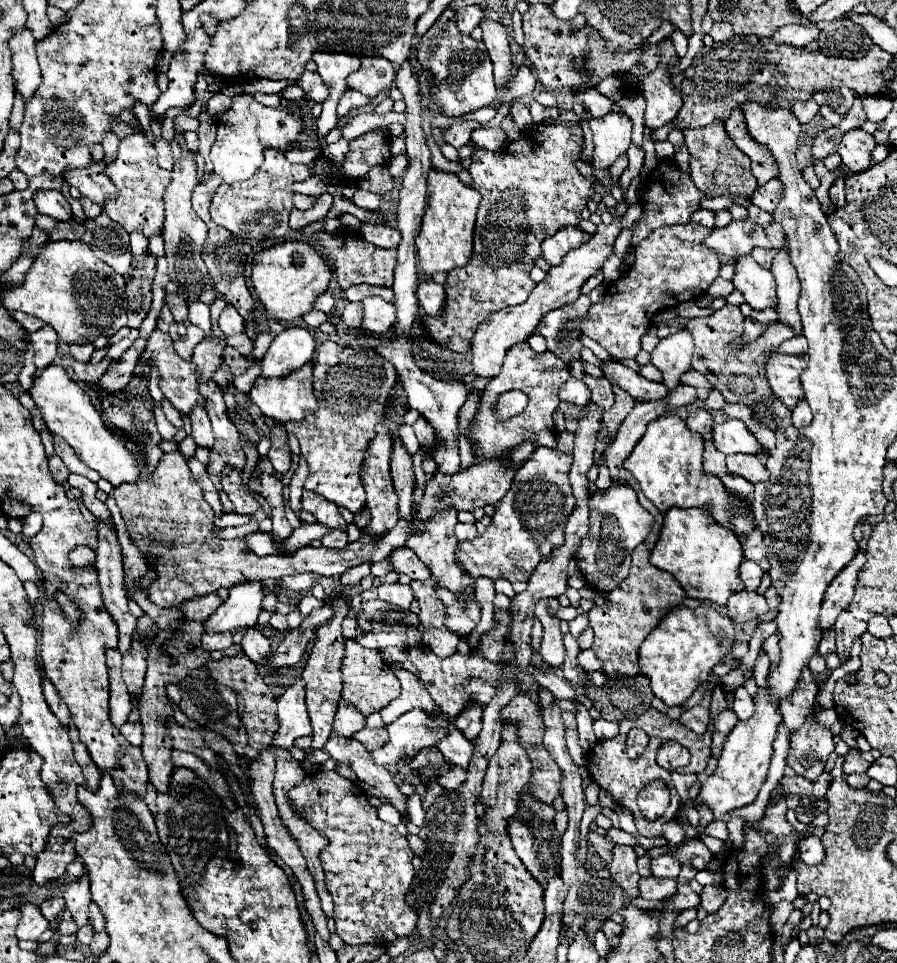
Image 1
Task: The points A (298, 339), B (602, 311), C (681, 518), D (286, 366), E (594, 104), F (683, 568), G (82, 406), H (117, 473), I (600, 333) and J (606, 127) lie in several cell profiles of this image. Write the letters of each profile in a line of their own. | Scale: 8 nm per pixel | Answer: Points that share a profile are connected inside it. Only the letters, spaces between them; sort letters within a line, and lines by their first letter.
A D
B I
C F
E
G H
J

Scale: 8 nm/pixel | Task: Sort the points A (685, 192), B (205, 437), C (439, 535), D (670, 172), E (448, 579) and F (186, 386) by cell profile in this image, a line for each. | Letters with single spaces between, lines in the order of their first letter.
A D
B
C E
F

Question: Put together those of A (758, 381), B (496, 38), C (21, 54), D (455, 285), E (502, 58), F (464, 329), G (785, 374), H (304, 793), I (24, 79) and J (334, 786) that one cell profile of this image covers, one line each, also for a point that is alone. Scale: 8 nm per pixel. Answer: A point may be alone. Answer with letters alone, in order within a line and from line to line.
A
B E
C I
D F
G
H J

